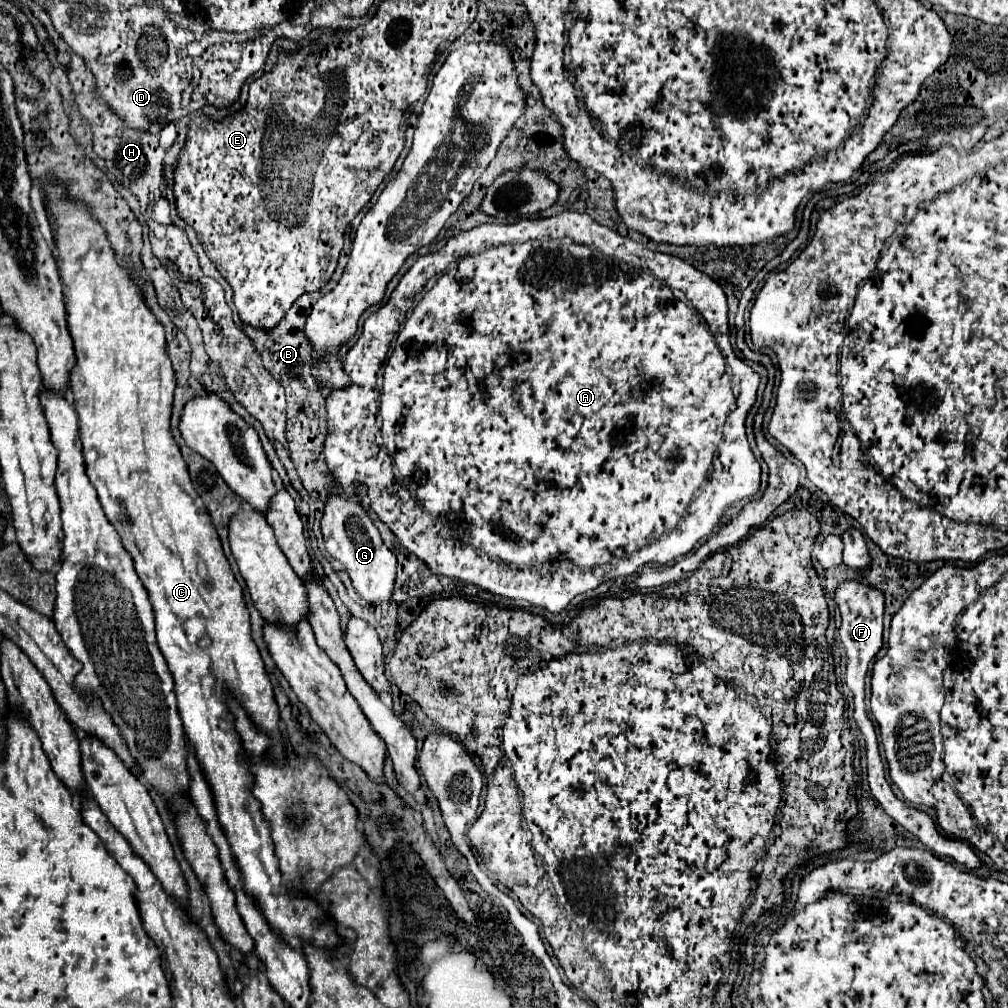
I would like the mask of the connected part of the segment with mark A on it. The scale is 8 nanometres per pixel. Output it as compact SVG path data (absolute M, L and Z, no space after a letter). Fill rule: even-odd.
M568 211L568 213L560 213L558 217L550 217L550 219L540 217L540 219L520 219L520 221L514 221L514 223L484 223L484 225L478 225L478 227L474 227L474 229L470 229L470 231L462 231L462 233L454 235L452 239L446 241L446 245L444 245L440 251L434 251L434 253L428 253L428 255L422 255L422 257L416 259L416 263L404 273L404 277L400 279L398 287L392 291L388 303L382 305L378 311L374 311L374 313L364 321L362 335L360 335L360 339L350 347L350 351L346 353L346 359L344 359L342 365L344 365L344 373L348 373L352 385L348 385L348 387L344 387L344 389L332 389L332 391L328 393L328 397L326 397L328 435L326 435L326 441L324 441L324 455L326 455L328 469L330 469L332 477L334 477L334 481L340 485L340 489L348 491L350 487L364 485L364 487L366 487L366 493L368 493L368 499L370 499L370 509L378 515L378 519L380 519L382 523L386 523L386 525L390 527L390 531L398 537L400 545L402 545L404 549L408 549L410 553L414 553L418 559L422 559L422 561L426 563L426 567L428 567L434 575L454 577L454 579L460 579L460 581L464 581L464 583L472 583L472 585L476 585L476 587L480 587L480 589L484 589L484 591L490 591L490 593L494 593L494 595L502 595L502 597L506 597L506 599L522 599L522 601L528 601L528 603L532 603L532 605L540 605L540 607L548 609L548 611L554 613L554 615L562 613L576 595L591 591L602 583L608 581L613 582L614 579L618 579L618 577L628 577L638 573L638 569L642 569L644 565L652 565L652 563L664 565L664 563L668 563L668 561L674 561L674 559L678 559L678 557L688 555L688 553L696 547L696 543L700 543L704 537L710 537L710 535L712 535L712 531L720 525L722 517L726 515L726 511L728 511L734 503L738 503L738 501L742 501L742 499L748 499L748 497L752 497L752 495L756 495L756 493L760 491L760 463L758 463L756 457L752 455L750 445L748 445L748 439L746 439L746 415L748 415L748 411L752 409L752 405L756 403L756 391L758 391L758 385L760 385L760 375L758 375L752 367L748 367L740 357L736 357L734 351L732 351L732 345L730 345L730 327L728 327L728 305L726 305L724 289L722 289L712 277L706 277L702 271L698 271L696 267L692 267L690 263L686 263L686 261L680 259L680 257L666 255L666 253L658 253L658 251L650 251L650 249L646 249L646 247L640 249L640 253L636 253L636 241L632 241L632 239L628 239L628 237L618 237L614 231L610 231L610 229L604 227L604 225L598 225L598 223L592 221L588 215L580 215L580 213ZM648 269L650 269L656 277L668 281L668 285L670 285L672 289L684 291L686 299L688 299L692 305L688 305L688 301L684 301L684 297L676 297L676 293L672 293L672 289L668 289L668 285L664 285L664 281L652 277L652 273L648 273ZM432 277L438 277L438 279L436 279L436 283L424 293L424 289L426 289L426 285L428 285L428 281L430 281ZM392 339L394 339L394 349L392 349L392 355L390 355L390 359L388 359L388 363L386 363L386 369L384 369L384 385L382 385L382 391L378 393L378 383L376 383L378 371L380 371L380 367L382 367L382 363L384 363L384 359L386 359L386 355L388 355L388 347L390 347ZM376 405L380 405L382 429L380 429L380 423L378 423L378 417L376 417ZM448 529L452 529L452 533L456 533L456 537L460 537L460 541L464 541L464 545L460 545ZM536 569L540 569L540 571L560 569L560 571L542 575L542 573L538 573Z

